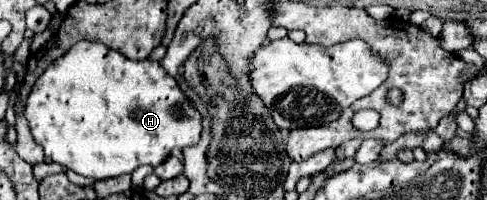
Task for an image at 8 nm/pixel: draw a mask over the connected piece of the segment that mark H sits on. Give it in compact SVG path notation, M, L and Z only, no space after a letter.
M79 41L63 57L51 63L33 85L25 117L33 139L43 147L45 157L95 181L129 175L141 165L157 167L173 155L175 149L197 145L201 139L201 113L191 105L177 81L151 59L133 61L101 43Z

